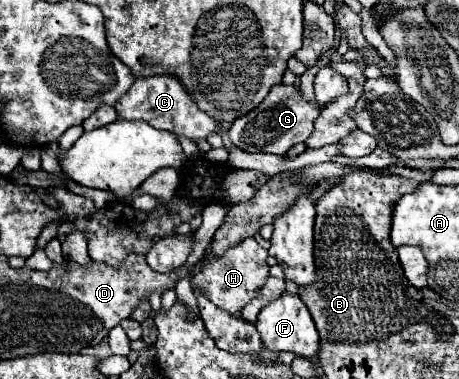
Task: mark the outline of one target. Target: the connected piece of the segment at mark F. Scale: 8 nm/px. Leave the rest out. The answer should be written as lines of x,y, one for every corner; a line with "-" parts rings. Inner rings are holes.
284,291
278,299
270,301
266,307
262,307
262,311
258,313
256,329
262,337
264,347
268,347
268,349
292,351
298,357
306,357
306,359
312,359
312,355
318,353
318,331
308,313
308,307
302,303
302,299
298,295
292,295
288,291

